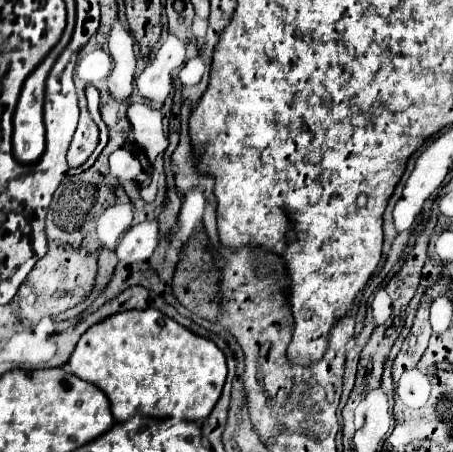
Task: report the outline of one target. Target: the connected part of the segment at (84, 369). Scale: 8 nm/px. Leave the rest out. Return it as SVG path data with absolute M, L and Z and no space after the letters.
M157 309L121 311L91 325L77 341L77 347L69 359L69 367L77 377L97 385L107 395L115 421L127 421L127 417L133 415L145 415L159 419L163 427L179 421L193 421L199 425L217 403L227 377L225 355L213 341L191 333Z

